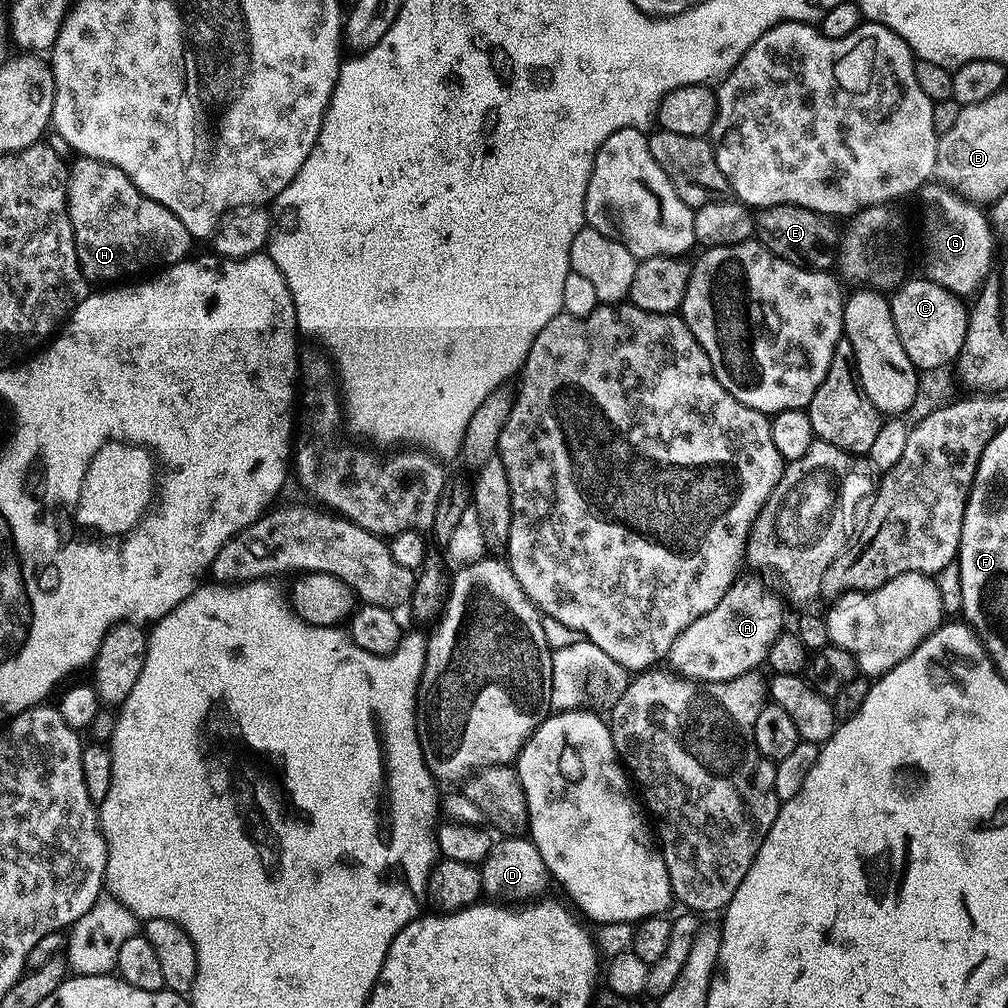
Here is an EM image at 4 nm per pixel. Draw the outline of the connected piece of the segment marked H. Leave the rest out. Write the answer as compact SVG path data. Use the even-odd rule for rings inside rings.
M76 158L76 161L71 161L68 173L68 217L74 230L80 269L89 282L120 282L135 277L132 276L135 272L144 272L147 268L159 269L161 266L178 264L181 260L189 259L191 252L188 251L194 244L190 230L178 222L175 214L166 210L166 206L154 202L154 198L146 198L146 194L142 194L142 190L138 190L138 186L134 186L134 182L130 182L122 170L118 170L118 166L101 160Z

